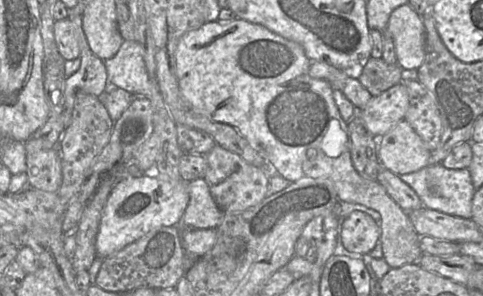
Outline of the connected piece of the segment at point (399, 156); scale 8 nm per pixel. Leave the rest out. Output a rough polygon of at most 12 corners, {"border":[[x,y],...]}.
{"border":[[405,119],[378,140],[396,175],[431,165],[431,151]]}

